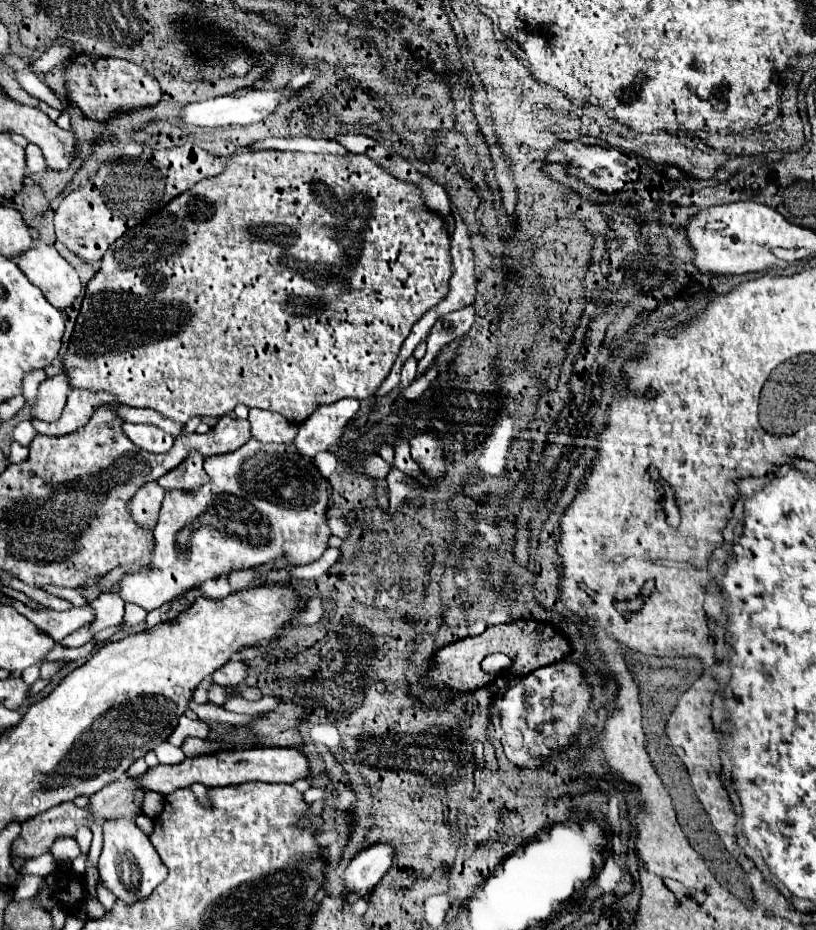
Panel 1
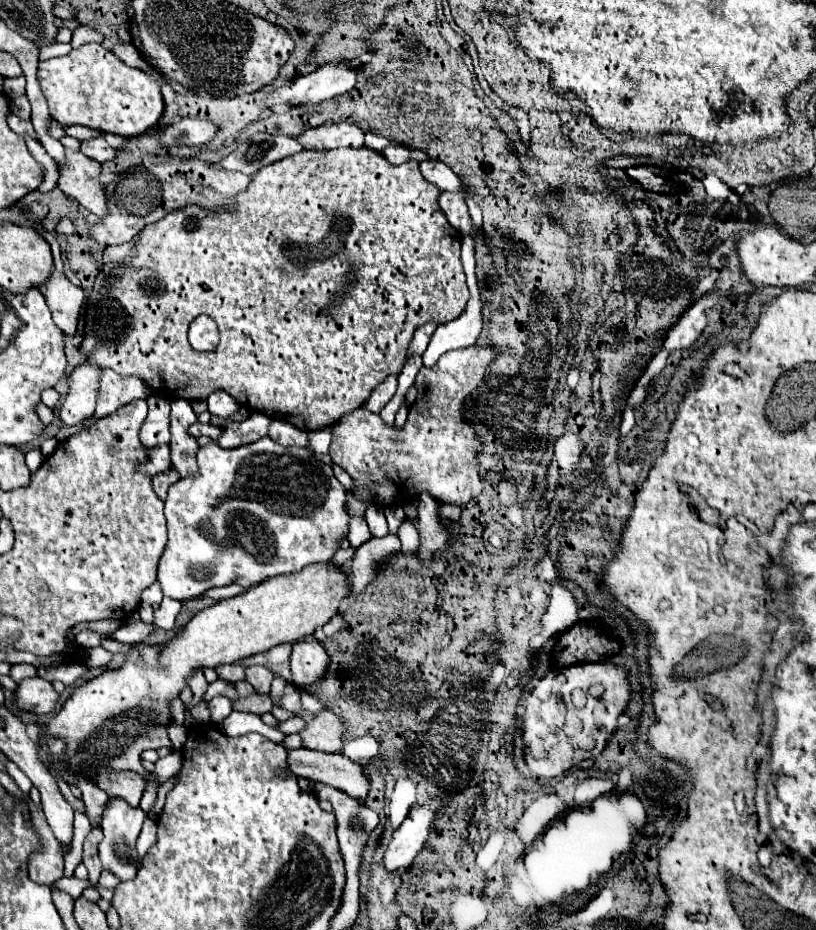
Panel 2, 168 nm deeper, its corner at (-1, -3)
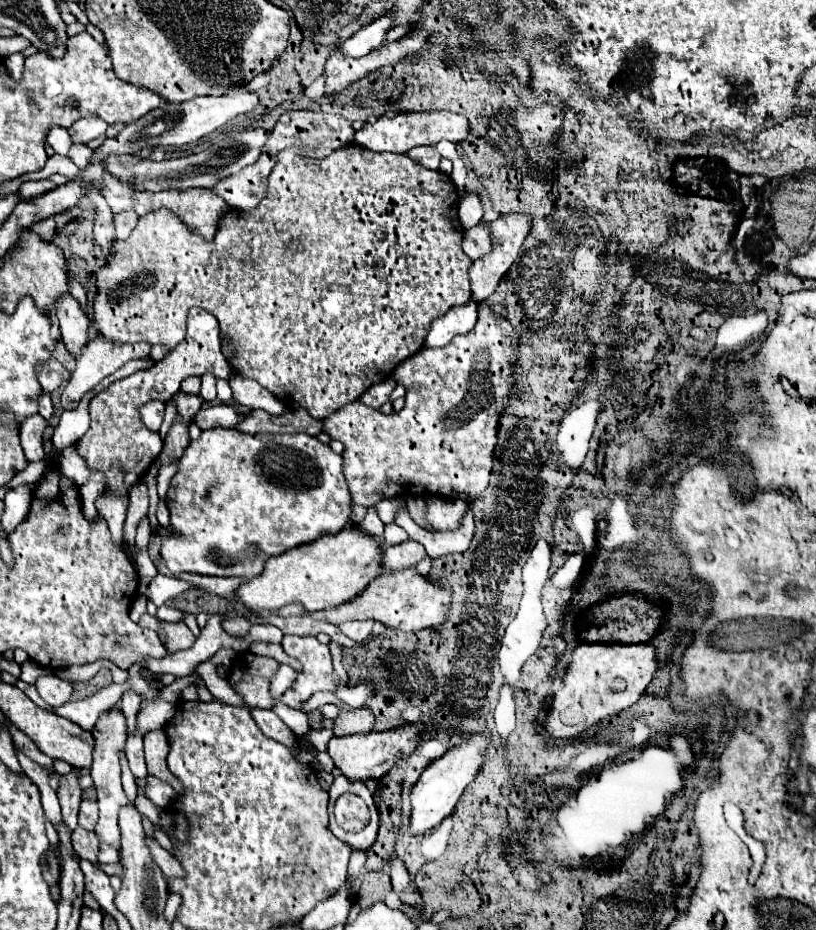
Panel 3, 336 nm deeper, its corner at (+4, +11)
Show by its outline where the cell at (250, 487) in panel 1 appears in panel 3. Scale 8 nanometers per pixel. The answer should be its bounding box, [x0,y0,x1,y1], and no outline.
[161,427,351,577]

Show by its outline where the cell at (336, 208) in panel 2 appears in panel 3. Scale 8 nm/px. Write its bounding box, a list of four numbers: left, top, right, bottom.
[93,143,471,419]

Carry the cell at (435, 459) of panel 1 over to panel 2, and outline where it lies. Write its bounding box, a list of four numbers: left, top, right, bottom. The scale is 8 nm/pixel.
[330,345,500,507]

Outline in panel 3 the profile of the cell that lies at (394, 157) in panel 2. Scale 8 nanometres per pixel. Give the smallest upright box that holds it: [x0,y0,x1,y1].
[355,111,469,153]

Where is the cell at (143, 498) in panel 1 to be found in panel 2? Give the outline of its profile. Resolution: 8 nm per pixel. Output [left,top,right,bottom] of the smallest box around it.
[152,469,180,499]

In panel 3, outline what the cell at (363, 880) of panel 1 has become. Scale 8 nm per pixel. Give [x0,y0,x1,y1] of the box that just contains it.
[409,733,489,835]

